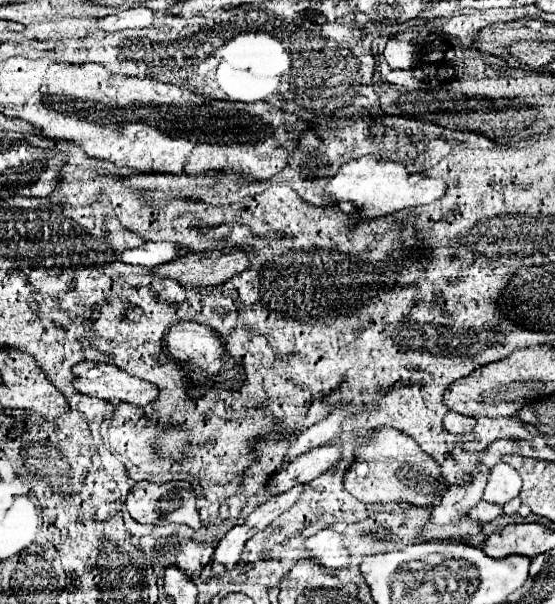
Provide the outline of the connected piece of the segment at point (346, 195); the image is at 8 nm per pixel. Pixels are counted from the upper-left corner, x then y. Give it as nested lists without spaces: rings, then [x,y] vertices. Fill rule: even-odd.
[[[363,156],[343,164],[339,172],[325,186],[325,196],[333,204],[351,202],[355,206],[357,218],[353,218],[347,224],[347,228],[355,228],[361,220],[373,220],[405,208],[431,204],[439,200],[445,192],[447,192],[447,182],[443,178],[427,178],[427,176],[411,174],[401,162],[379,160],[375,156]]]

